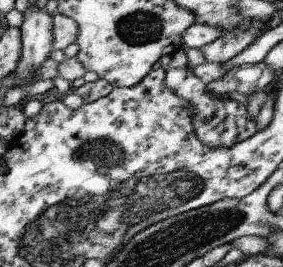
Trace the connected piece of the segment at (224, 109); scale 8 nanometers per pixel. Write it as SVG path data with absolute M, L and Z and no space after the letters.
M187 65L182 68L167 67L164 72L163 86L191 106L193 132L199 142L207 148L230 148L257 132L255 123L247 120L246 106L227 97L217 97L209 93L205 88L205 82L196 78Z

